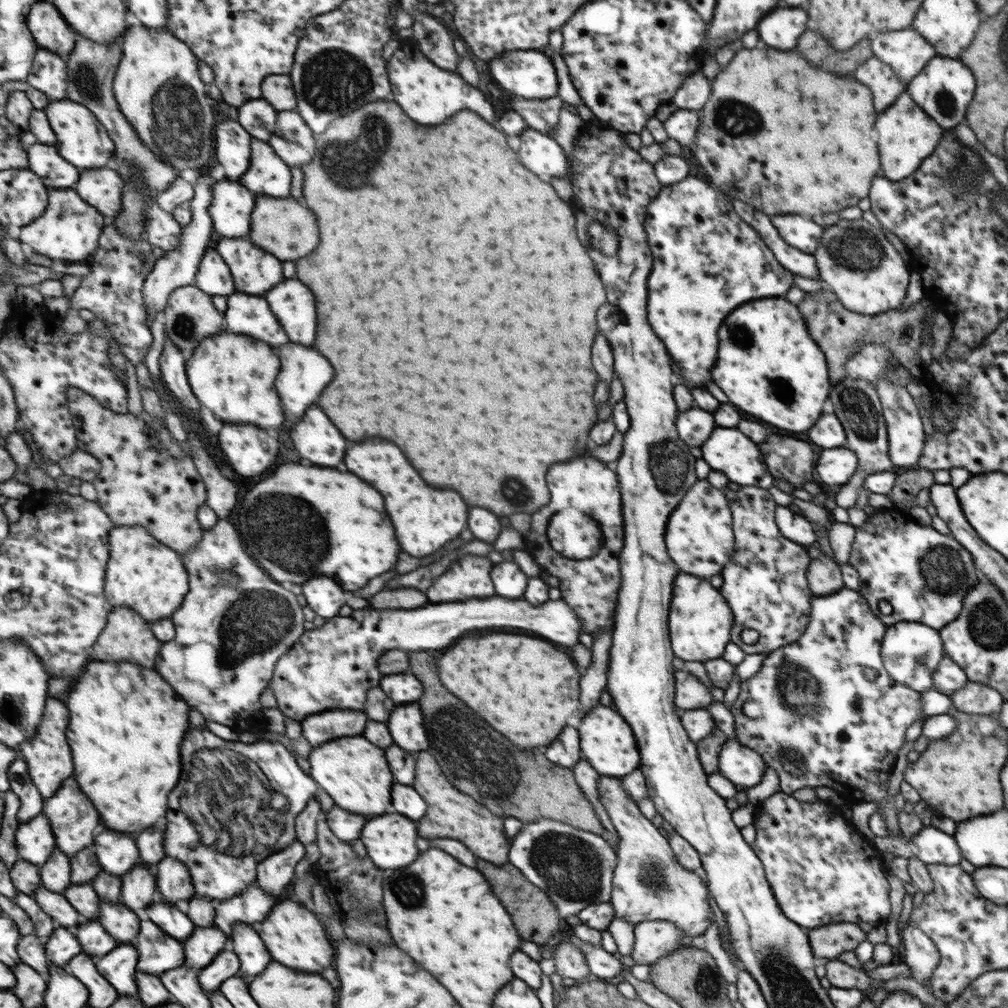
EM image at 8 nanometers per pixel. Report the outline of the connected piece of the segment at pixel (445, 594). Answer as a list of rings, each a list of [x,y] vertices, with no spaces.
[[[460,556],[452,566],[434,580],[426,596],[430,602],[460,602],[468,598],[494,596],[494,586],[490,580],[488,558],[480,556]]]

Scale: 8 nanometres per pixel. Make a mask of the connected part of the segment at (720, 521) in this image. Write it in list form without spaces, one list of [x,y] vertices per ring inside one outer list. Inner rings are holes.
[[[706,479],[699,480],[696,488],[684,496],[684,504],[672,516],[672,528],[668,528],[668,552],[676,560],[679,570],[689,575],[708,579],[720,575],[734,554],[734,534],[732,534],[732,513],[724,494],[712,488]]]

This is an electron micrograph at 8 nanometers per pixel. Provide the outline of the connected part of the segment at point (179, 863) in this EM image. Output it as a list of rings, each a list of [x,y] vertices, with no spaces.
[[[166,857],[156,869],[160,897],[172,904],[186,906],[197,894],[195,878],[183,860]]]

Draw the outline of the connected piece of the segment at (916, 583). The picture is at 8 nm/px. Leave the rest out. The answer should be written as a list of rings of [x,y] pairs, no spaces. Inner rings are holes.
[[[892,506],[888,510],[875,510],[875,513],[868,515],[862,526],[855,527],[855,539],[848,563],[858,571],[861,580],[857,591],[864,592],[864,596],[868,596],[867,603],[876,608],[876,616],[880,616],[879,619],[887,627],[903,622],[919,622],[938,630],[946,627],[948,623],[958,619],[958,614],[962,610],[962,600],[966,598],[950,594],[968,594],[970,588],[974,588],[978,580],[984,578],[984,574],[974,568],[972,556],[960,542],[956,542],[952,536],[940,534],[930,526],[914,522],[897,506]],[[882,600],[891,604],[893,611],[890,615],[880,613],[878,604]]]

